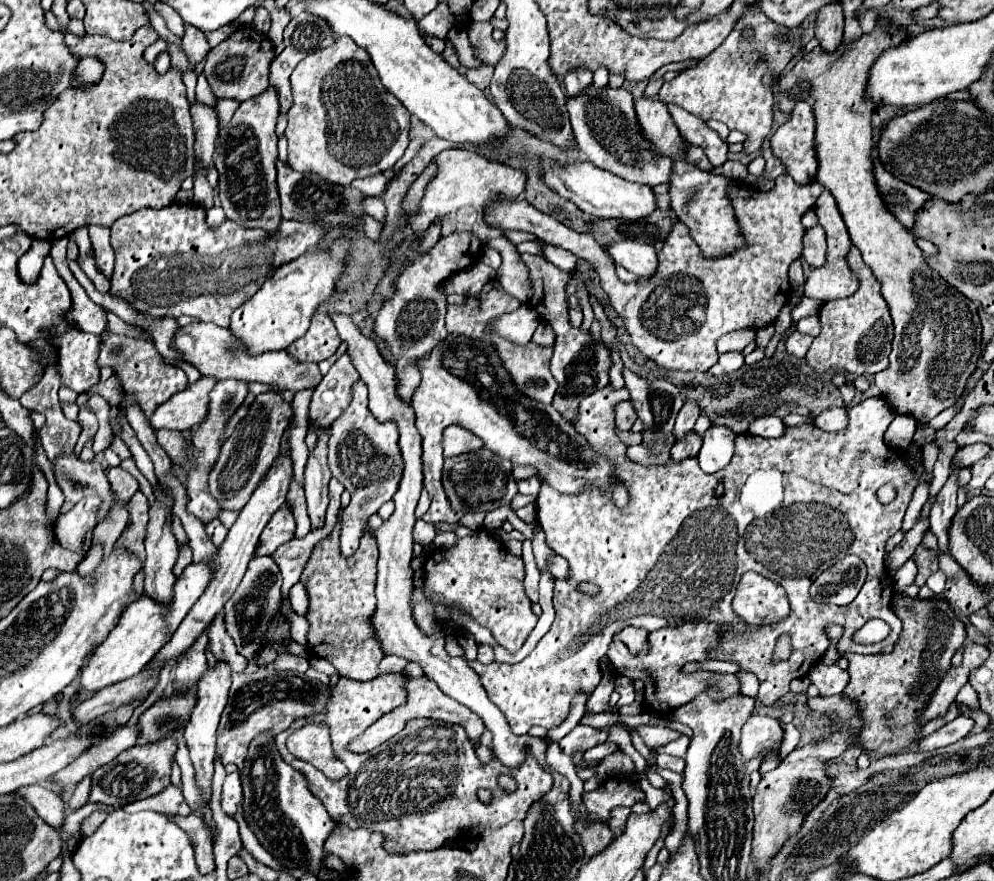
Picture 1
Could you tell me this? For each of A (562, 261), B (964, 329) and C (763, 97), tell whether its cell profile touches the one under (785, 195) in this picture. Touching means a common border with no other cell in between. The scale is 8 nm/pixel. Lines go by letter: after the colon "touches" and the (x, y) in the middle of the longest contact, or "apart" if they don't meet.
A: touches (561, 248)
B: touches (820, 184)
C: apart

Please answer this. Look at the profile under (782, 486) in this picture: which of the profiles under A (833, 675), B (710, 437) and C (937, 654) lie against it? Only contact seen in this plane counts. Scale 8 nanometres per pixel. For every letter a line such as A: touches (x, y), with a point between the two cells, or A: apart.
A: touches (812, 666)
B: touches (722, 468)
C: touches (899, 618)

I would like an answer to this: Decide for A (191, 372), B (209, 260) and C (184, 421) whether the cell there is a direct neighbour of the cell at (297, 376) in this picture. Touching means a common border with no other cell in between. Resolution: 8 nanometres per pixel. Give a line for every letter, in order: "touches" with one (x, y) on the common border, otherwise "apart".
A: touches (192, 366)
B: touches (214, 323)
C: touches (210, 376)

